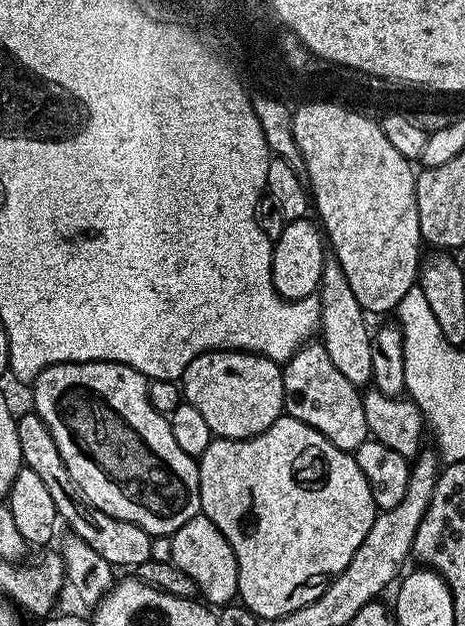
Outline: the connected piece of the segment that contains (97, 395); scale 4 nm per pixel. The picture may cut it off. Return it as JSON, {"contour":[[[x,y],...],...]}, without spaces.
{"contour":[[[65,361],[59,365],[49,365],[32,383],[34,389],[33,412],[38,414],[40,419],[52,431],[52,439],[56,439],[56,447],[60,447],[60,459],[64,459],[64,467],[68,467],[68,475],[80,487],[80,491],[86,497],[87,505],[94,505],[100,511],[112,515],[121,521],[127,521],[133,525],[139,525],[144,532],[156,537],[172,535],[188,519],[199,516],[202,504],[200,503],[200,483],[198,482],[198,462],[195,458],[188,456],[180,449],[176,443],[175,436],[172,435],[167,414],[157,413],[148,399],[148,387],[150,381],[141,373],[124,363],[115,361]]]}

